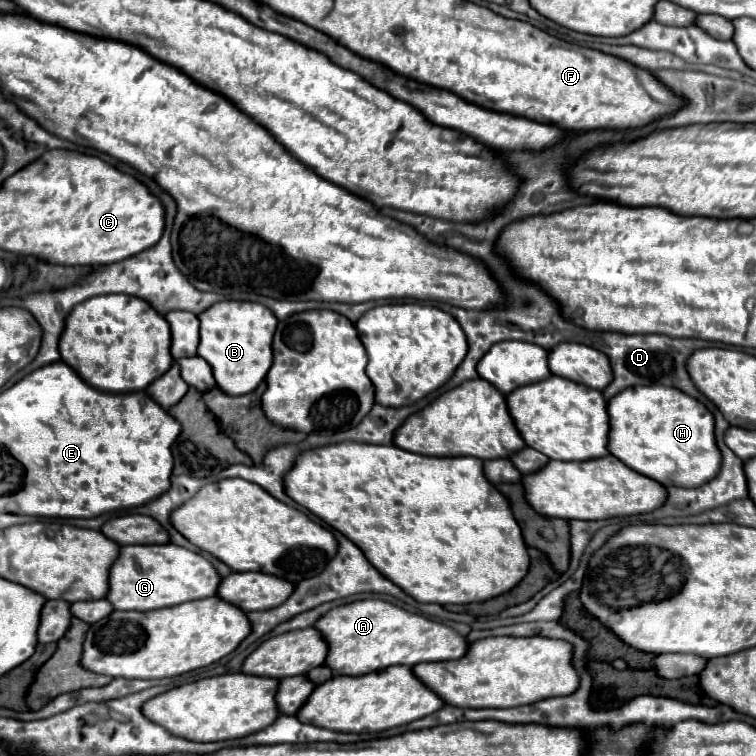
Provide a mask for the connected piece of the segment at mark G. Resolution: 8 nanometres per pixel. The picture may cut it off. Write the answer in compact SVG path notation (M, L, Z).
M127 545L119 549L119 557L109 571L107 601L115 611L151 611L181 605L195 599L213 597L221 577L213 565L185 547L167 545Z

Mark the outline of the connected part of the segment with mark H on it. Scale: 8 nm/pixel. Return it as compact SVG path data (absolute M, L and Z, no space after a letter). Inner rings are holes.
M663 385L653 387L633 387L617 393L609 401L609 423L613 429L609 429L609 453L615 455L619 461L623 461L629 469L669 487L669 485L681 485L681 487L697 487L705 481L711 481L721 465L721 453L715 445L713 437L713 415L707 411L703 403L697 399Z

